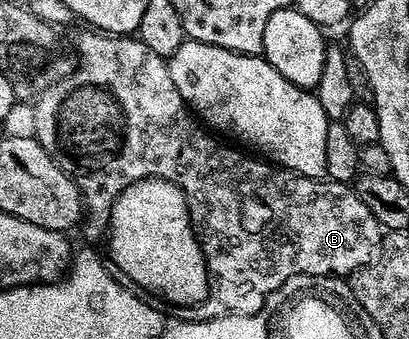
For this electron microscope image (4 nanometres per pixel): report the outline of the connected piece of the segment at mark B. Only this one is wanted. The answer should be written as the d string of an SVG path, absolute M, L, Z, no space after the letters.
M83 29L87 31L83 31L79 36L75 39L75 47L74 50L77 52L79 50L79 55L83 58L83 64L76 66L74 70L72 70L71 74L67 76L66 79L60 79L58 83L52 83L50 87L45 88L43 91L38 92L37 98L39 99L35 103L35 112L31 115L31 123L35 126L35 131L33 130L33 138L42 145L45 149L45 153L49 153L49 157L53 157L53 161L58 165L59 168L62 169L63 172L66 173L68 177L73 180L73 182L77 185L77 189L81 193L81 197L83 198L83 209L85 212L85 218L81 223L81 232L83 231L83 235L88 239L88 244L95 245L95 242L98 241L99 238L101 240L104 238L105 232L108 230L108 219L111 216L111 210L114 207L115 199L118 198L119 194L127 186L131 183L137 182L139 179L167 179L171 183L175 183L176 186L183 191L184 196L187 199L188 205L188 213L191 215L191 221L194 224L194 231L196 235L196 241L199 243L200 248L203 250L204 257L207 259L207 267L208 267L208 296L205 297L203 303L198 304L194 308L195 315L194 318L196 320L201 319L217 319L220 315L252 315L253 313L257 313L258 311L263 310L263 306L265 305L265 301L269 297L269 293L273 293L278 289L281 285L285 285L285 281L289 281L290 279L294 279L297 275L333 275L336 277L347 277L350 276L351 272L359 270L356 266L357 263L361 263L363 260L367 259L368 256L373 259L376 258L377 252L380 250L382 239L379 237L379 232L381 232L382 227L380 227L379 222L377 221L377 217L373 217L373 213L369 213L369 205L365 205L365 201L361 201L361 197L359 196L358 190L354 186L348 185L346 183L336 183L334 181L328 181L326 178L322 179L310 179L309 177L305 177L304 175L298 175L296 171L288 171L286 167L280 167L263 157L256 157L254 154L248 153L246 150L240 149L238 146L235 147L226 147L223 143L218 143L216 136L212 134L210 130L206 126L201 125L200 120L196 118L194 114L189 113L188 108L185 106L183 102L183 98L181 97L181 93L177 93L177 85L173 85L173 77L169 77L169 69L167 68L167 59L162 55L158 55L157 53L153 53L153 49L149 49L145 44L140 41L137 37L124 37L122 35L112 35L110 33L100 33L95 29Z

